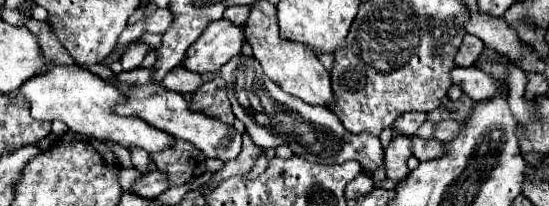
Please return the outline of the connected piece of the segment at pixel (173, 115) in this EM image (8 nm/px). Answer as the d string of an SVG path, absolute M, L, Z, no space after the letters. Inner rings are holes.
M147 82L141 86L133 86L129 94L123 94L125 102L115 106L115 114L119 116L139 116L147 124L175 136L181 140L191 142L195 148L199 148L207 158L221 158L221 160L231 160L235 154L241 152L241 134L233 128L227 126L215 118L209 118L201 112L189 110L189 102L183 100L179 92L171 92L155 82Z

